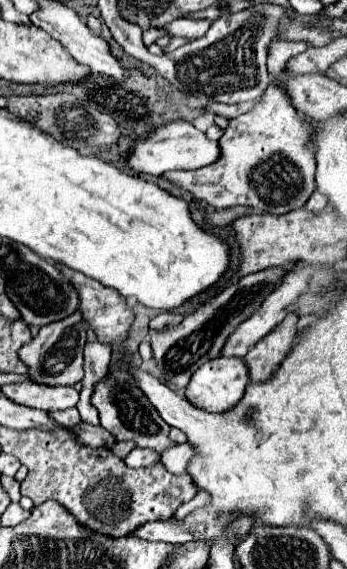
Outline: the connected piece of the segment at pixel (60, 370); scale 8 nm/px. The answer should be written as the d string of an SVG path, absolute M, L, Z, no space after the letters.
M74 313L58 323L50 323L44 325L38 335L32 339L32 343L22 345L22 349L18 351L20 361L28 367L28 379L32 383L40 383L40 385L76 385L78 381L82 381L84 371L82 371L82 349L86 343L86 329L88 323L84 321L84 317L80 313Z

